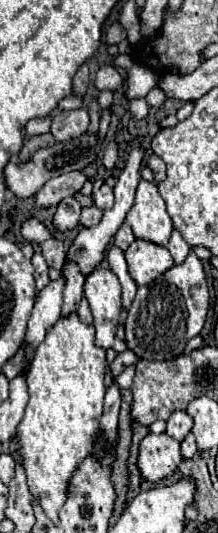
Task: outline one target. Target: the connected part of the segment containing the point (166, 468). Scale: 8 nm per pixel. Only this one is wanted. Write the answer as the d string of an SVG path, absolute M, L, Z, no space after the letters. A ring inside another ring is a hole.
M148 434L140 442L140 456L138 466L144 480L158 482L176 472L178 464L182 462L180 442L164 434Z

